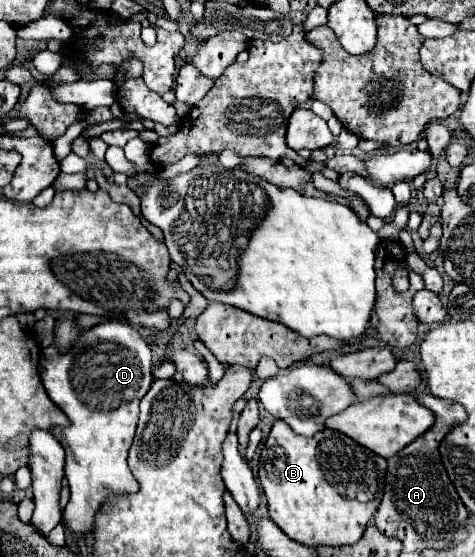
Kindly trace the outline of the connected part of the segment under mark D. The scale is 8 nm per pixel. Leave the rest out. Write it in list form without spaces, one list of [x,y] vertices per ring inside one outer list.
[[[97,324],[87,330],[67,354],[61,354],[55,346],[45,348],[41,380],[49,398],[71,422],[65,428],[53,428],[53,436],[65,449],[65,478],[71,488],[63,522],[75,536],[87,534],[93,530],[93,516],[109,494],[137,492],[139,488],[127,466],[127,452],[135,436],[139,400],[153,382],[151,350],[129,324]]]

